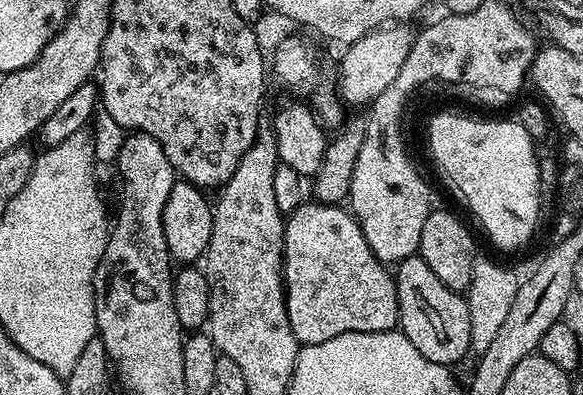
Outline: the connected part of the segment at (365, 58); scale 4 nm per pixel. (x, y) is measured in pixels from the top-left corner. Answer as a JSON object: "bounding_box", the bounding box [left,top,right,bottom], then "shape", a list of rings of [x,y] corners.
{"bounding_box":[338,24,414,107],"shape":[[[392,24],[387,28],[371,30],[345,49],[348,51],[340,58],[338,89],[338,97],[345,107],[367,107],[378,96],[382,96],[382,92],[386,92],[388,85],[398,77],[402,64],[406,64],[413,53],[414,30],[410,27],[408,24]]]}

